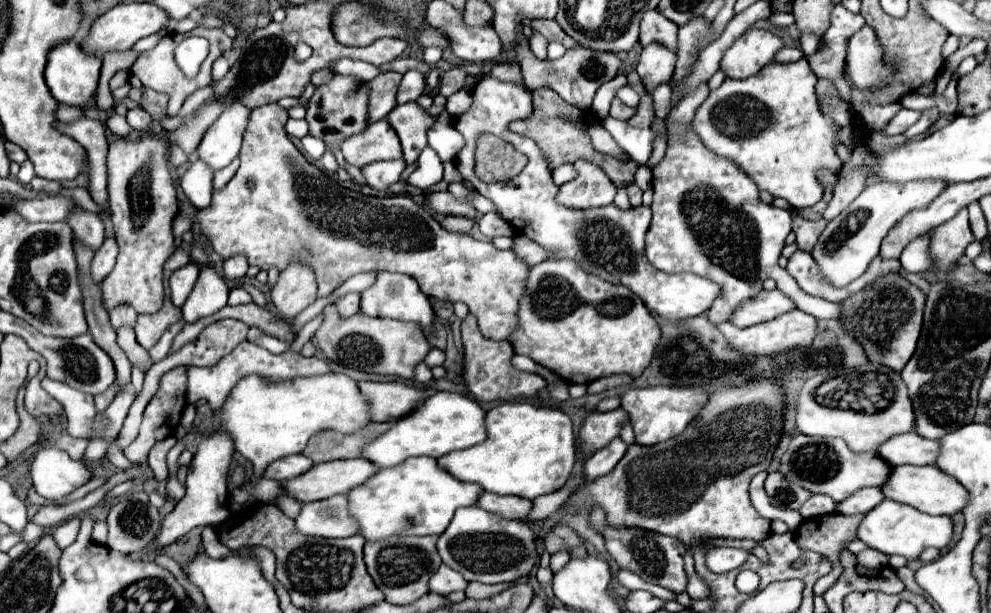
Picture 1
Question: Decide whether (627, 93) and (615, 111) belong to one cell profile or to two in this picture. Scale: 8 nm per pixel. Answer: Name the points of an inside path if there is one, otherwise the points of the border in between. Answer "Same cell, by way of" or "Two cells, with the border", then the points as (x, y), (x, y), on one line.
Two cells, with the border (615, 97), (617, 99), (620, 99), (624, 104), (627, 104), (628, 106), (637, 107)

